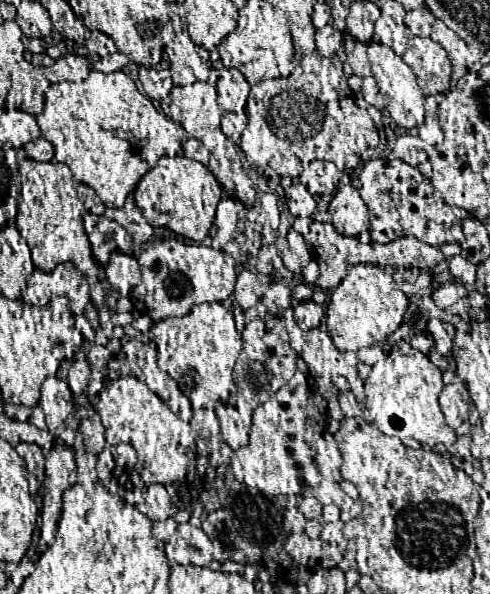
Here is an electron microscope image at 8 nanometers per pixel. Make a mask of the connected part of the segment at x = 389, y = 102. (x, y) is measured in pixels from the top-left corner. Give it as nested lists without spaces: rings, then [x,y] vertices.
[[[378,43],[368,45],[368,63],[370,63],[372,77],[376,81],[376,87],[386,101],[386,111],[390,113],[390,119],[402,129],[412,129],[416,125],[422,125],[424,123],[424,97],[420,95],[412,69],[394,51]]]

